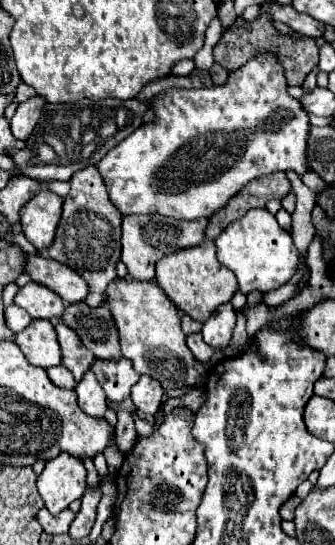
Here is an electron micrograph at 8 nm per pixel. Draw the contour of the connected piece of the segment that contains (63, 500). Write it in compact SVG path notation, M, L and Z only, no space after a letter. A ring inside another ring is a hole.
M64 452L48 460L44 472L38 476L38 492L52 514L60 514L72 500L82 498L84 490L86 468L82 460Z

